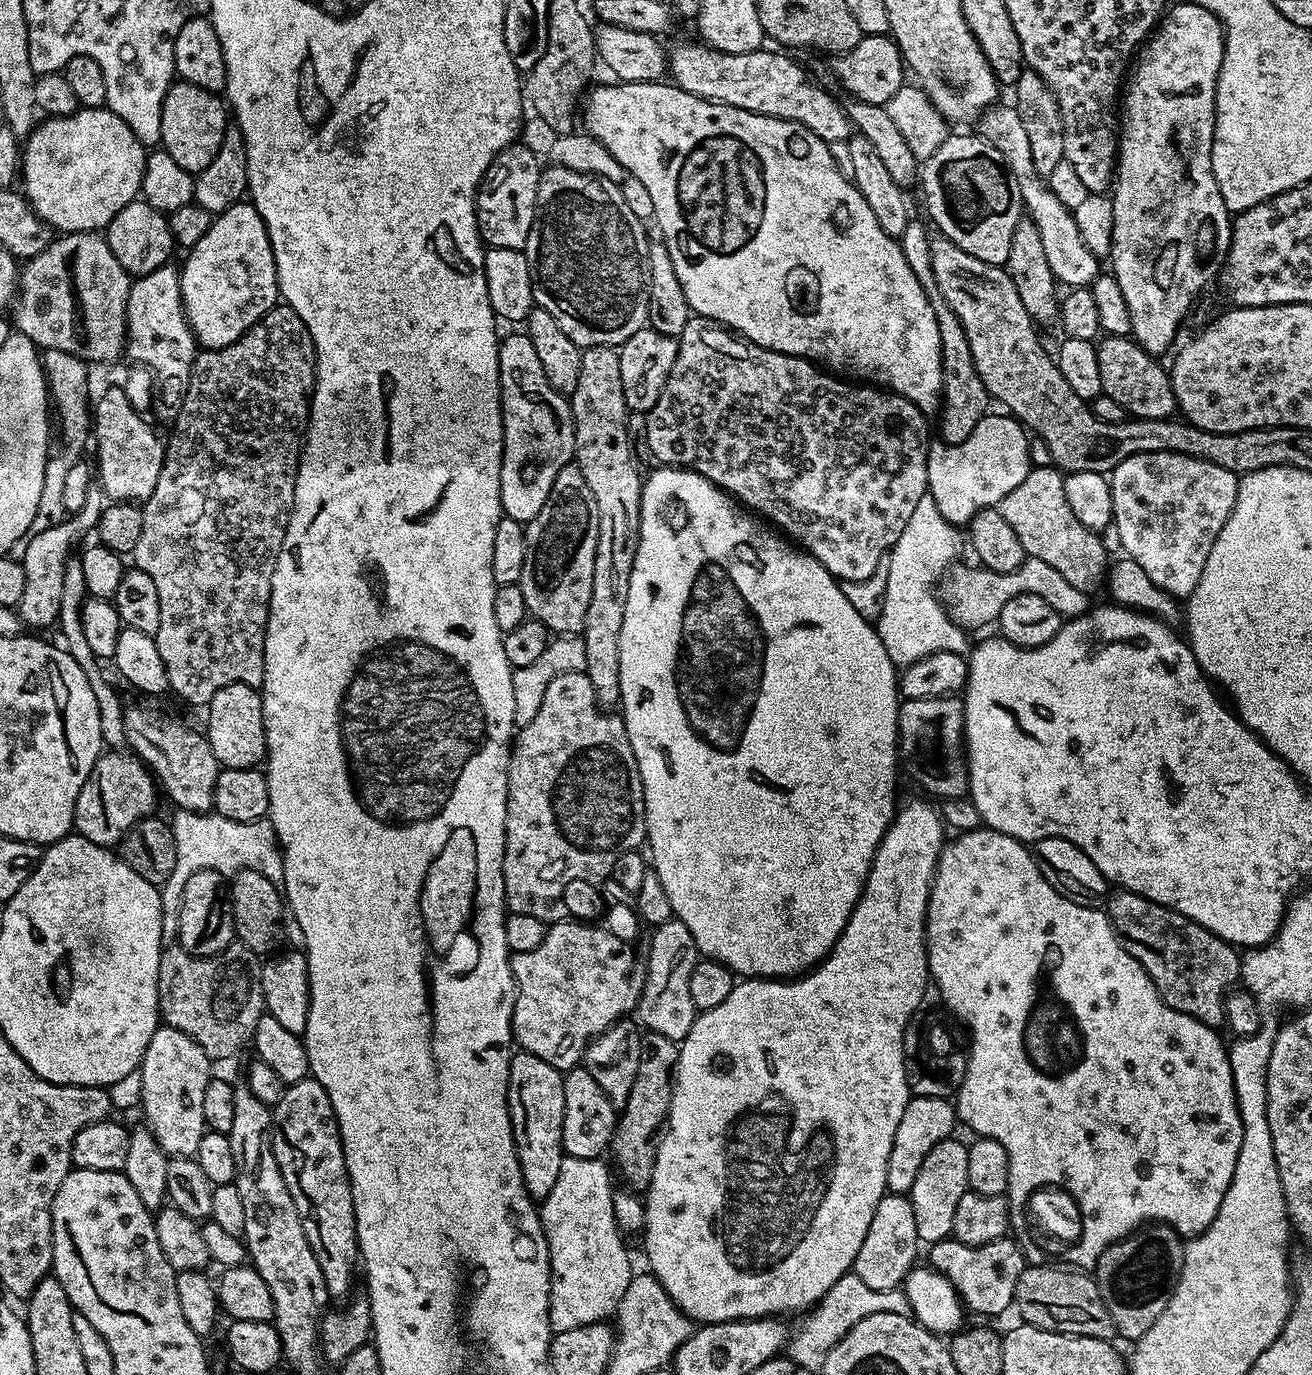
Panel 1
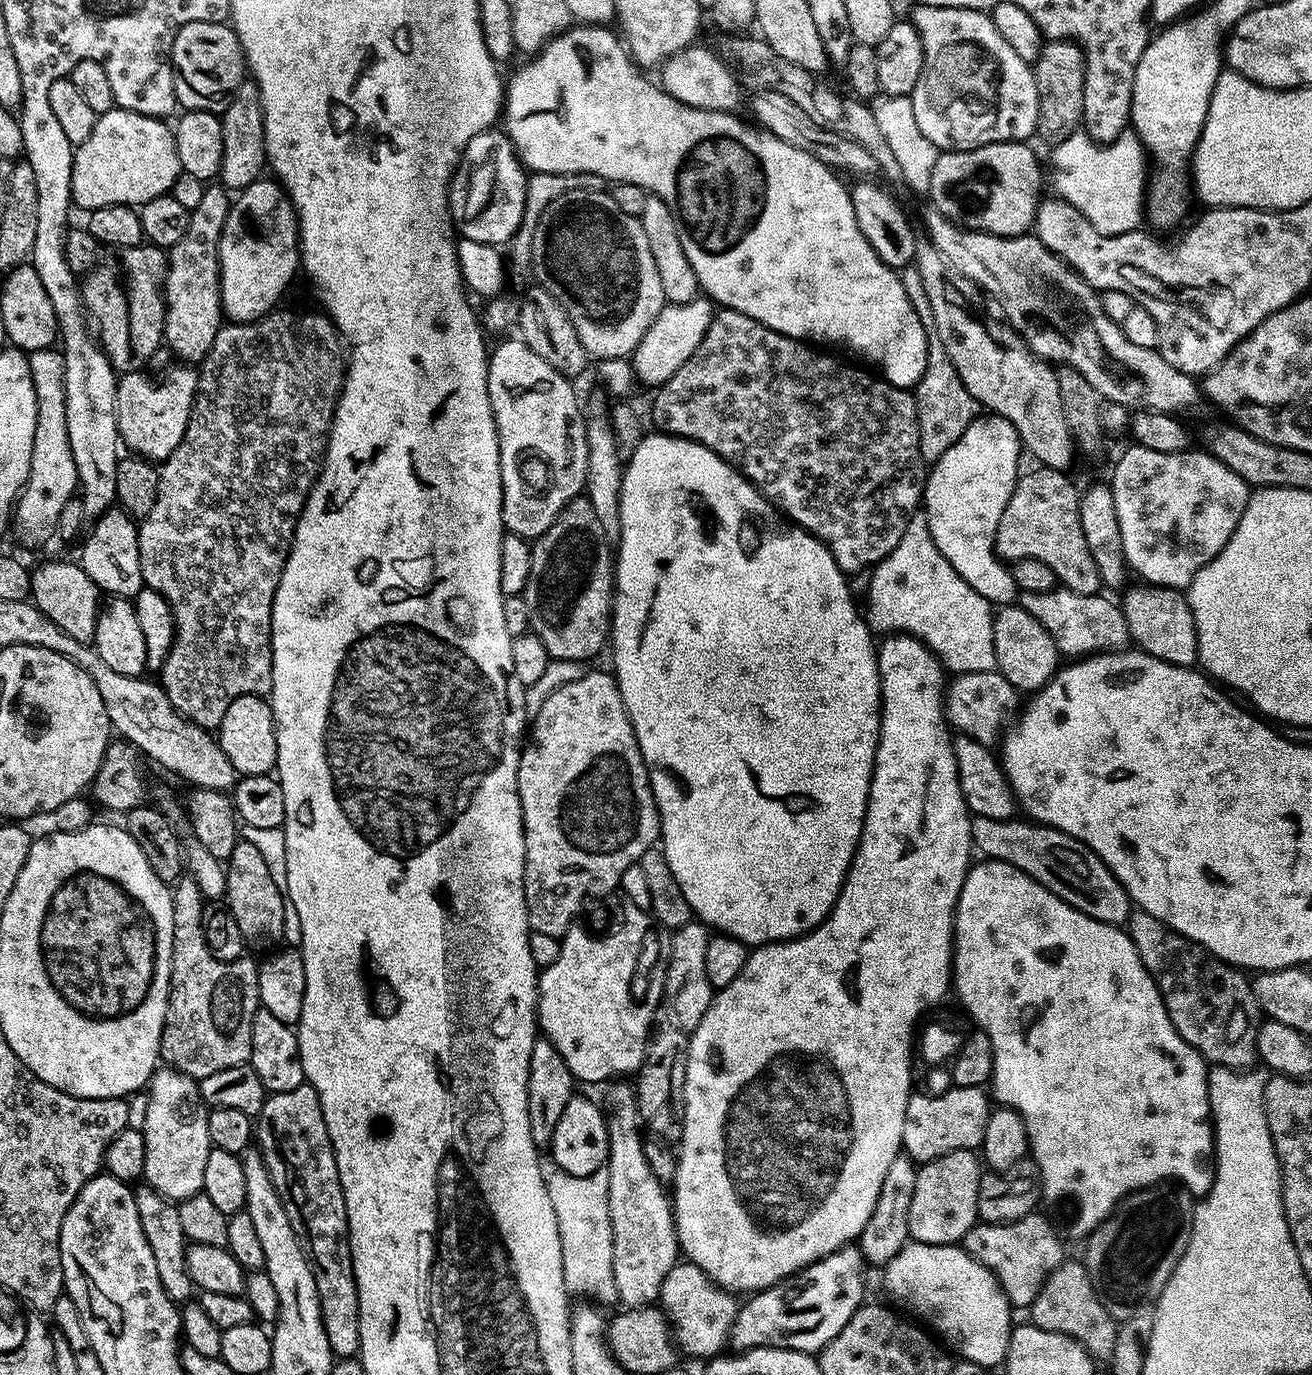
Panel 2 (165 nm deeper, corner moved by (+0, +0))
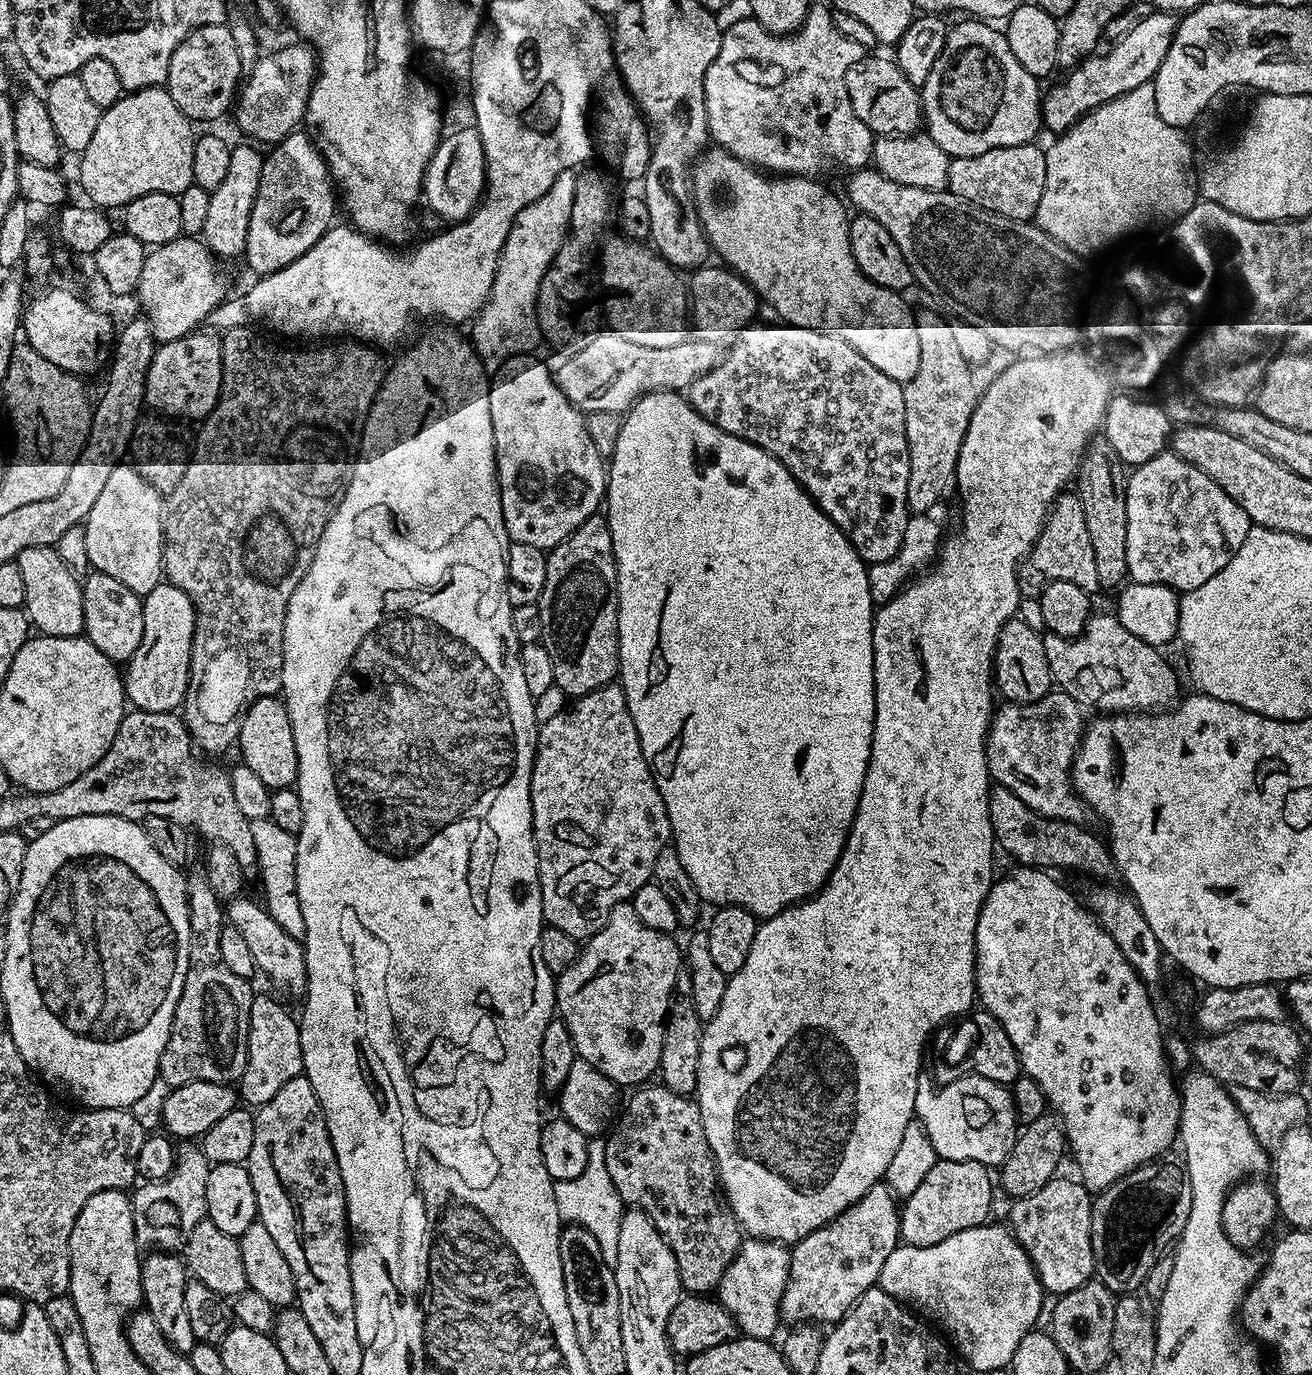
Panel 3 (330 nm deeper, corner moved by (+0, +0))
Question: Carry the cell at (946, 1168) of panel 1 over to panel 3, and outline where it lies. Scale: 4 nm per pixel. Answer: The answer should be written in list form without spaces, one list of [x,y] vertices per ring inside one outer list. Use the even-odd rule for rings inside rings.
[[[937,1159],[934,1170],[930,1170],[930,1174],[926,1174],[924,1181],[919,1184],[918,1190],[914,1190],[914,1194],[910,1194],[902,1204],[900,1208],[900,1238],[903,1243],[913,1244],[919,1248],[925,1248],[926,1246],[934,1246],[938,1242],[946,1242],[946,1238],[950,1238],[950,1234],[958,1234],[962,1230],[970,1230],[976,1228],[980,1224],[989,1223],[990,1217],[988,1216],[992,1212],[992,1184],[994,1188],[994,1176],[990,1173],[989,1165],[979,1164],[977,1160],[941,1160]]]

